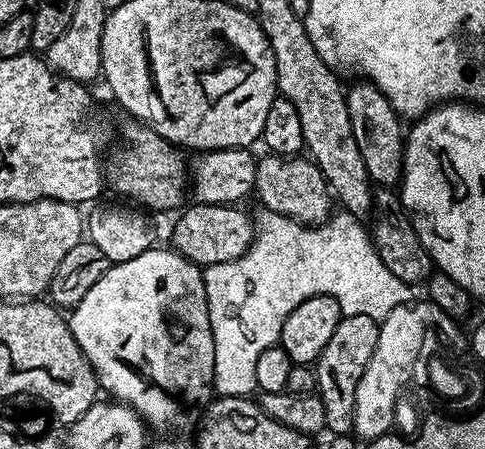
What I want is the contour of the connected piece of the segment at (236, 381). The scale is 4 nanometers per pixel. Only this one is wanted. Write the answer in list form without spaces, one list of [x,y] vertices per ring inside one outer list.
[[[262,209],[261,215],[255,218],[255,233],[253,243],[249,245],[249,250],[243,256],[239,256],[239,260],[227,260],[223,264],[211,264],[204,267],[205,291],[207,298],[205,303],[209,309],[209,319],[211,320],[211,332],[215,340],[215,372],[213,373],[213,389],[222,398],[244,398],[252,395],[257,390],[257,381],[255,380],[255,363],[259,361],[259,352],[263,352],[267,348],[278,345],[281,341],[281,329],[287,320],[287,316],[291,316],[291,312],[295,308],[299,308],[299,304],[303,304],[303,300],[307,300],[311,296],[331,296],[339,304],[341,313],[344,316],[371,316],[375,319],[382,319],[387,316],[387,312],[391,312],[391,308],[399,308],[404,302],[414,301],[414,287],[410,283],[399,280],[399,276],[391,276],[391,272],[383,264],[383,260],[379,260],[379,252],[373,246],[373,240],[368,229],[365,230],[362,223],[354,214],[347,214],[347,220],[339,220],[337,222],[332,216],[322,222],[321,225],[305,225],[294,218],[287,215],[276,214],[273,211]]]

